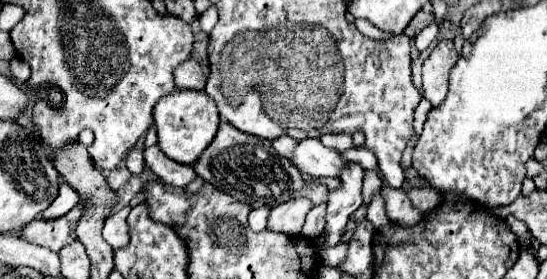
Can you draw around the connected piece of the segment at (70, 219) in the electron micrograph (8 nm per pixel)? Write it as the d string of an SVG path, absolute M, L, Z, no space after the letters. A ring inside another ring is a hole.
M81 205L71 209L71 213L59 217L59 221L35 219L21 231L21 239L27 243L47 247L51 251L59 251L61 247L65 247L67 243L77 239L75 237L75 221L79 219L79 213L83 213Z

